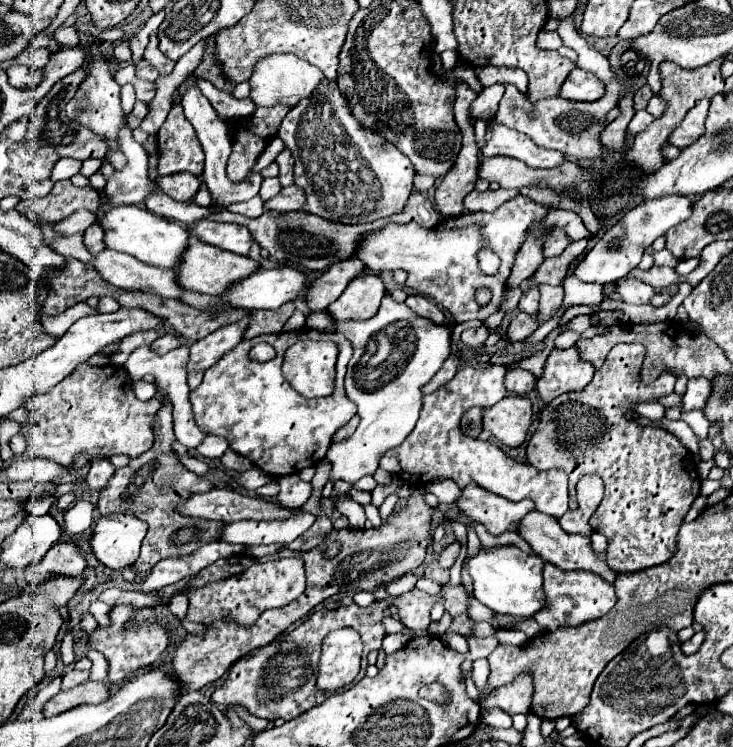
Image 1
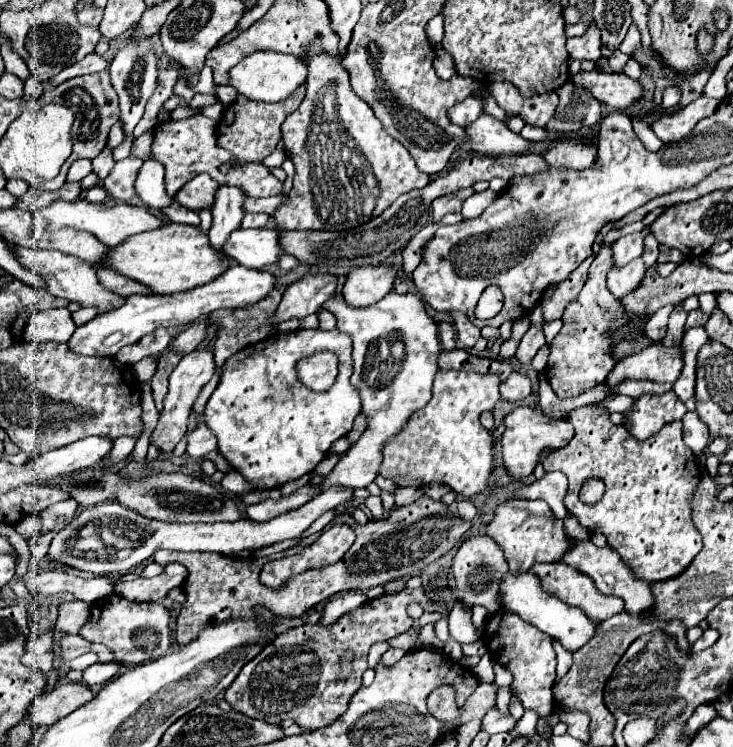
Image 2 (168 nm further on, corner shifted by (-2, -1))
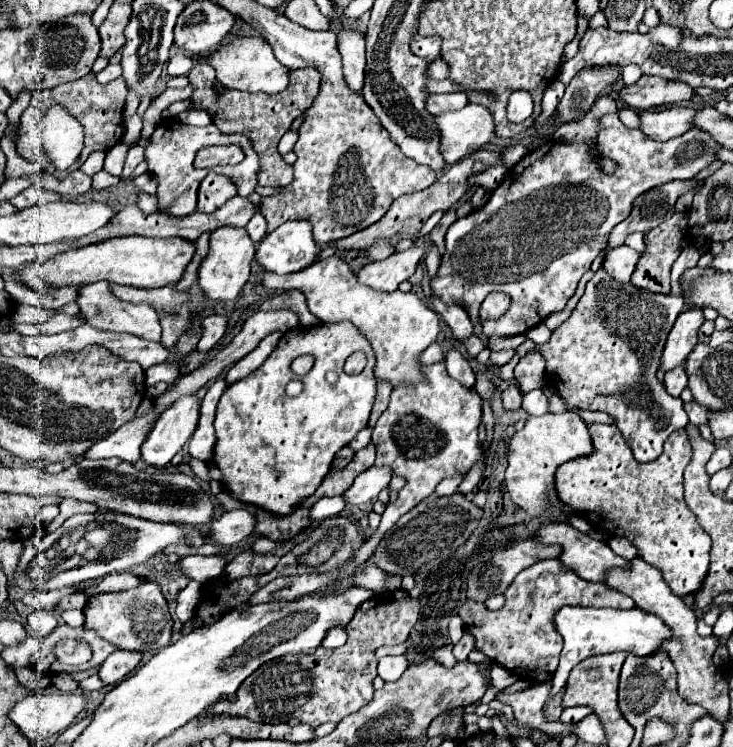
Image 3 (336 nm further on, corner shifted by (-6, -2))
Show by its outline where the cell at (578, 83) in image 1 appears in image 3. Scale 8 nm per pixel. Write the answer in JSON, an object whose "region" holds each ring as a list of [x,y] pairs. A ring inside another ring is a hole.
{"region":[[[641,76],[637,84],[625,86],[619,96],[623,102],[635,110],[651,110],[659,106],[673,106],[681,102],[689,102],[695,96],[695,88],[685,82],[657,78],[657,76]]]}

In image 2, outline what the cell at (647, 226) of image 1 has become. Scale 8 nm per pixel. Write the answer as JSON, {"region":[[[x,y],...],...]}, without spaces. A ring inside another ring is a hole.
{"region":[[[631,233],[625,235],[621,239],[617,239],[615,243],[611,243],[611,251],[613,251],[613,267],[621,267],[627,265],[629,261],[633,261],[635,257],[639,257],[643,253],[643,241],[645,241],[645,233]]]}

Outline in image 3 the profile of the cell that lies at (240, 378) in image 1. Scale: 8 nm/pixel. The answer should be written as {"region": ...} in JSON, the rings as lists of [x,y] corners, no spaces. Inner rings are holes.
{"region":[[[337,322],[337,324],[317,324],[317,326],[297,326],[283,334],[277,348],[271,352],[271,356],[265,360],[265,364],[249,374],[247,378],[231,384],[225,394],[219,400],[217,416],[215,416],[215,452],[213,462],[221,472],[221,484],[233,498],[245,504],[253,504],[257,508],[263,508],[275,516],[291,514],[299,504],[301,498],[311,496],[323,478],[331,470],[331,462],[335,454],[347,446],[357,432],[361,432],[367,422],[369,414],[375,402],[375,384],[377,378],[373,374],[375,366],[375,354],[369,342],[365,342],[365,336],[361,336],[359,330],[351,322]],[[353,352],[365,352],[367,354],[367,366],[359,376],[345,374],[343,364]],[[311,354],[315,356],[315,364],[309,374],[297,376],[291,370],[291,362],[301,356]],[[327,372],[339,372],[339,382],[329,384],[325,380]],[[291,380],[303,382],[303,392],[297,398],[289,398],[285,394],[285,386]]]}

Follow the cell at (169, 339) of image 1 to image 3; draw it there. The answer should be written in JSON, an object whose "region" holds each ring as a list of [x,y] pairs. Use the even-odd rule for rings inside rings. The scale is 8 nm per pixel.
{"region":[[[221,314],[205,316],[203,318],[203,336],[199,340],[197,350],[199,352],[211,350],[217,344],[217,340],[225,334],[225,330],[227,330],[227,318],[225,316],[221,316]]]}

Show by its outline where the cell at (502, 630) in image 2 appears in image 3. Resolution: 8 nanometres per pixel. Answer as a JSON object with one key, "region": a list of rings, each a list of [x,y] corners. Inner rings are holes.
{"region":[[[541,560],[531,568],[517,574],[513,584],[505,590],[505,606],[501,610],[487,610],[483,602],[467,600],[459,616],[465,622],[467,632],[475,638],[475,650],[483,652],[495,664],[501,664],[509,672],[529,678],[533,682],[549,682],[559,664],[561,636],[553,630],[553,614],[561,606],[591,606],[591,608],[633,608],[635,602],[605,586],[585,582],[571,570],[563,570],[559,560]],[[519,632],[527,632],[521,634]]]}

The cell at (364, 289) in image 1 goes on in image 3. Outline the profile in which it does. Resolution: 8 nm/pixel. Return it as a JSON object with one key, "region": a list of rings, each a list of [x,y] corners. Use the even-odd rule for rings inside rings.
{"region":[[[417,246],[397,252],[381,262],[363,266],[363,270],[359,270],[357,274],[357,280],[373,290],[393,292],[403,280],[409,280],[415,274],[415,268],[421,262],[423,254],[425,254],[423,248]]]}

